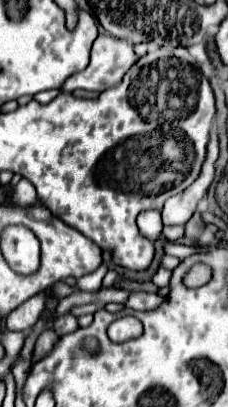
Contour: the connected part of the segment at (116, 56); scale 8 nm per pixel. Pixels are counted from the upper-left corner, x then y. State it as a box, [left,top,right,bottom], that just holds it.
[60,35,136,91]

